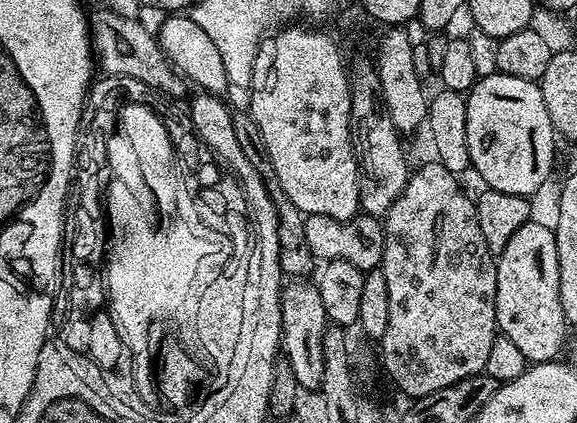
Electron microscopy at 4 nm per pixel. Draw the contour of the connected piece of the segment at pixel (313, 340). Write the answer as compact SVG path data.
M290 279L282 286L280 295L282 315L282 348L284 359L296 375L299 390L321 390L324 375L324 331L327 327L324 303L320 303L317 284L308 279Z

